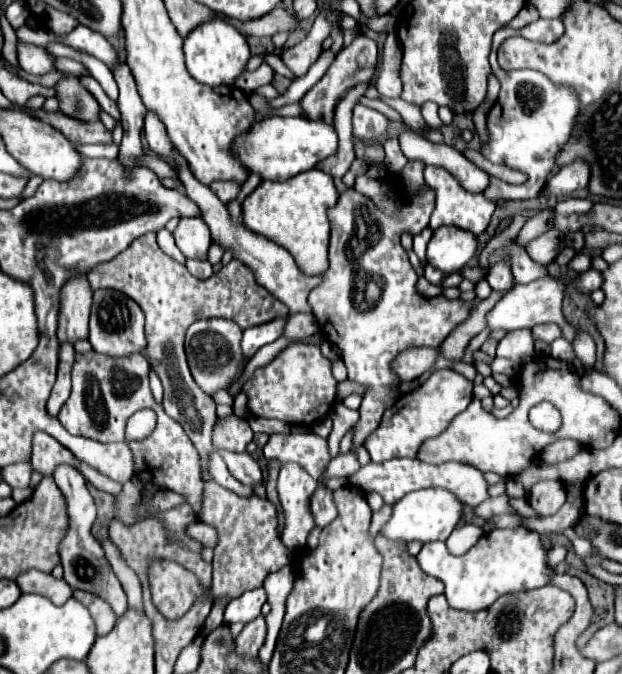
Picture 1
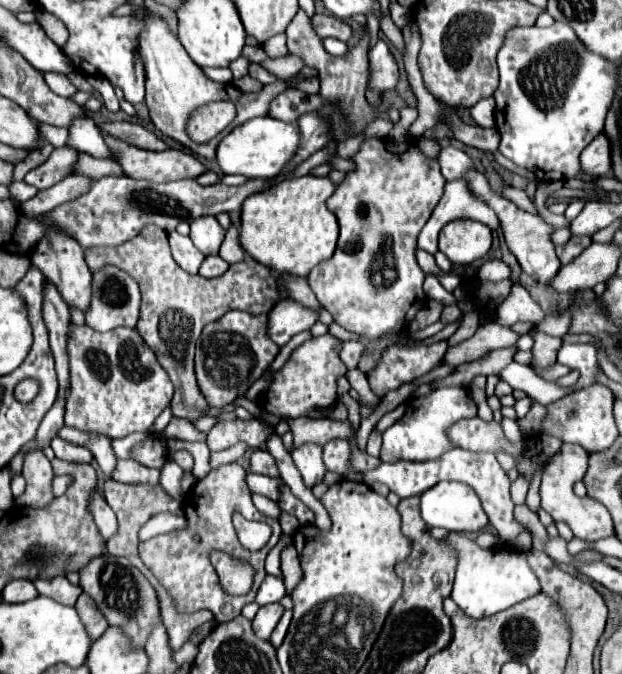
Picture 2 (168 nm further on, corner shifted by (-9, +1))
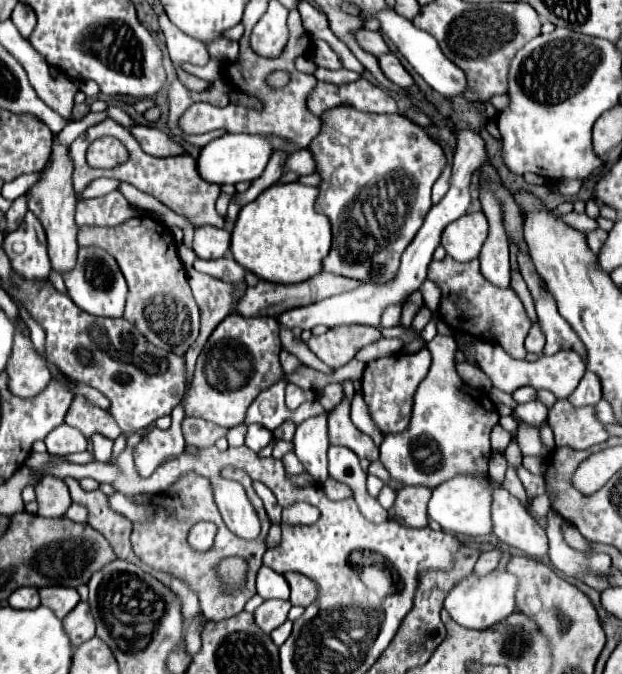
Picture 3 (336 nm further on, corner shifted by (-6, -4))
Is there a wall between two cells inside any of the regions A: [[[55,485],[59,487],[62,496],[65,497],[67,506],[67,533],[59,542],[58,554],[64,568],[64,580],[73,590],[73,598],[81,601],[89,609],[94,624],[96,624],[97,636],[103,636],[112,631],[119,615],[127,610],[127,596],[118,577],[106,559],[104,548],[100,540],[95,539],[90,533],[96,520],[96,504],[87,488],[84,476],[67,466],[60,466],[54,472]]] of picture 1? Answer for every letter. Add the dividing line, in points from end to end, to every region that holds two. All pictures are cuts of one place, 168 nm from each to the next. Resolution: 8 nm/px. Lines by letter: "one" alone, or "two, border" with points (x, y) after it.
A: two, border (73, 590), (82, 589), (97, 594), (109, 604), (109, 607), (117, 616)

